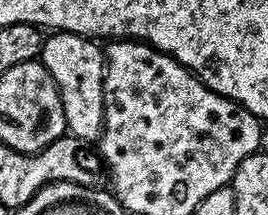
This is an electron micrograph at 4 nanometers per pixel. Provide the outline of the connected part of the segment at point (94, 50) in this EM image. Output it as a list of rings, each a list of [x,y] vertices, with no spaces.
[[[51,32],[44,37],[41,61],[59,89],[70,137],[94,143],[103,130],[105,54],[100,43],[82,34]]]

